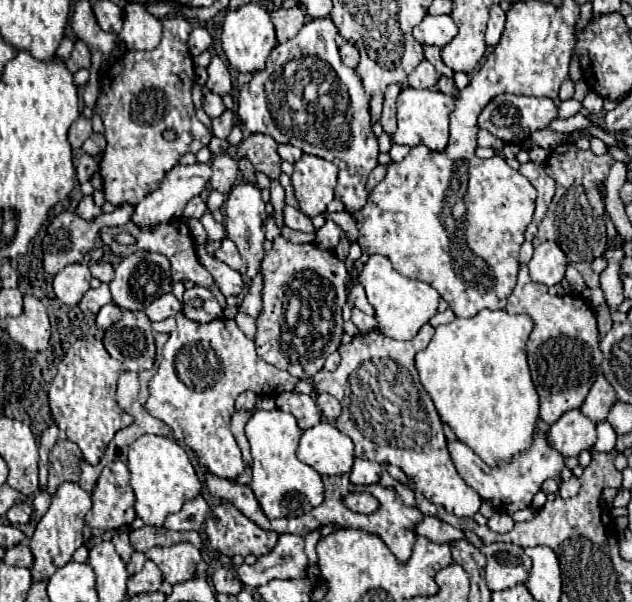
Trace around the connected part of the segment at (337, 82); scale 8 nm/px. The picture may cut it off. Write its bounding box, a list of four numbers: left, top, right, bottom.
[238,17,378,215]

